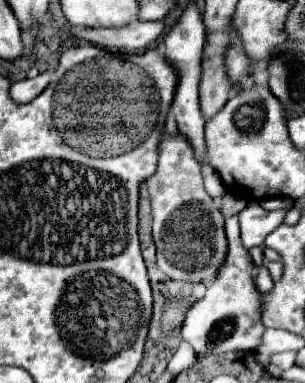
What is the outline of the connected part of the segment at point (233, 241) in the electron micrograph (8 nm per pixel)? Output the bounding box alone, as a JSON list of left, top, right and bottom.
[182,216,264,356]

